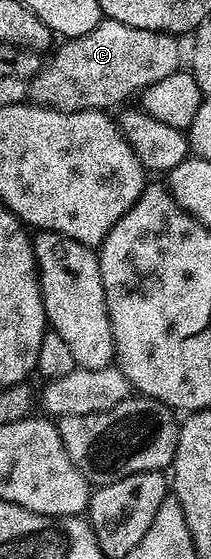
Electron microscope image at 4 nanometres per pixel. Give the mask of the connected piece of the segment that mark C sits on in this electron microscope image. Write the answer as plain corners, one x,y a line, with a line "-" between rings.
101,18
100,24
90,33
77,39
64,39
63,42
51,52
52,60
45,62
40,72
30,81
31,102
42,107
58,109
59,111
102,111
107,112
108,107
119,108
132,94
142,93
154,81
162,81
162,77
170,77
170,73
181,70
180,63
181,40
175,35
167,35
164,31
151,31
150,29
134,29
134,25
122,25
122,21

